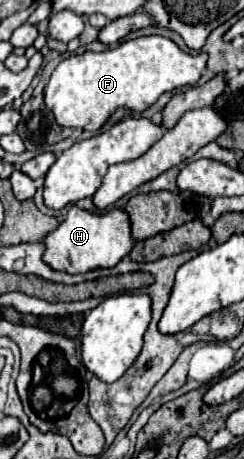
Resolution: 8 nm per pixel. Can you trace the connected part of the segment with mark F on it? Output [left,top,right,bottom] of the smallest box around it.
[45,35,207,131]

